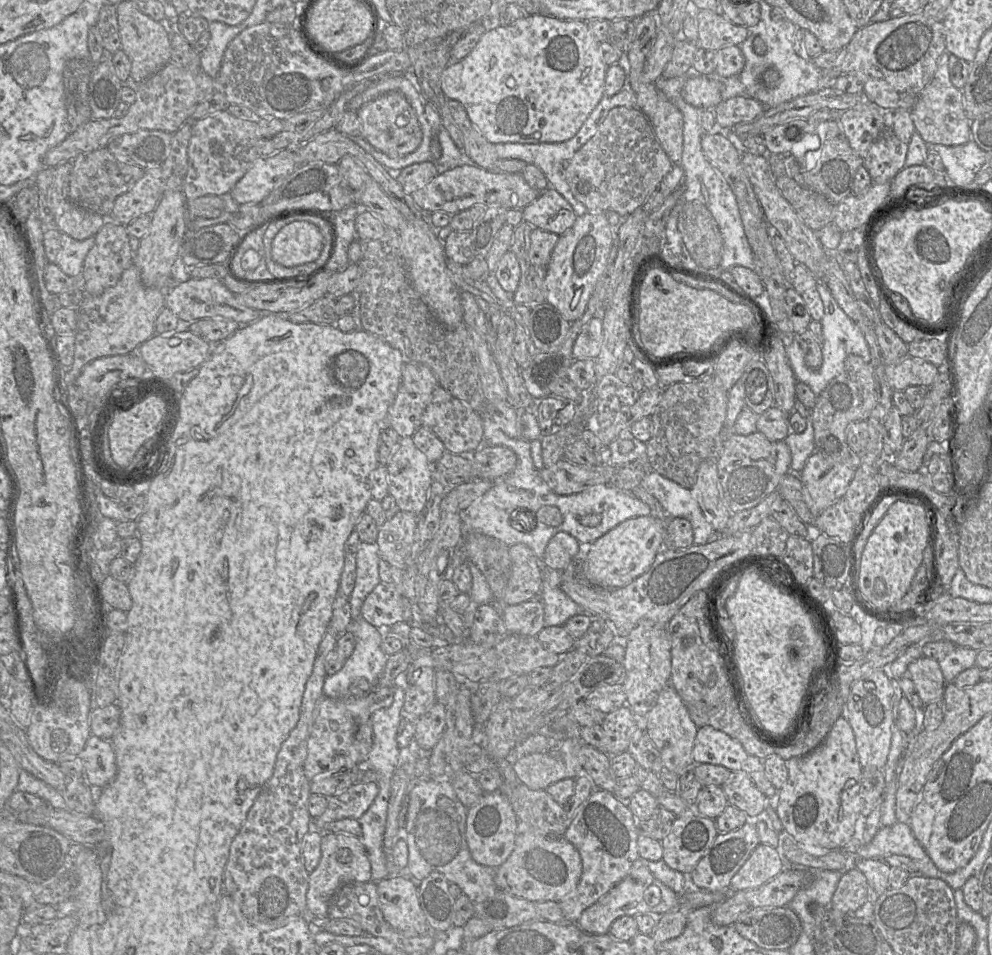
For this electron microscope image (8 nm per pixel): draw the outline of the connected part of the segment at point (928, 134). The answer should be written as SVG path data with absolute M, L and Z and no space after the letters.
M945 51L938 59L936 72L930 83L920 93L911 109L911 114L916 132L927 144L958 146L972 139L971 121L964 110L962 90L956 88L950 80L948 57L949 53Z

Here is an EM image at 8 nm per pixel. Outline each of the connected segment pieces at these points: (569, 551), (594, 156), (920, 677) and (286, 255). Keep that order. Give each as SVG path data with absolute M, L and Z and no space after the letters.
M558 532L549 541L543 560L549 568L563 571L572 558L581 550L579 541L567 532Z
M621 106L614 107L609 111L596 134L565 163L564 178L574 198L588 211L607 212L612 210L621 217L628 217L636 209L642 207L673 165L644 113L639 108Z
M921 657L908 665L907 673L924 706L943 700L947 683L943 677L939 661Z
M294 221L280 229L271 245L272 259L285 267L313 262L320 254L322 235L307 221Z

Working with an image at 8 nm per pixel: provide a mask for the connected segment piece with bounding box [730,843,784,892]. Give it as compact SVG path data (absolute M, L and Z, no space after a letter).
M760 843L730 881L730 892L756 889L784 869L776 848Z

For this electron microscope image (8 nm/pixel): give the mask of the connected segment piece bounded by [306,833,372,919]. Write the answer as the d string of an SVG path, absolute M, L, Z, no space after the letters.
M322 833L321 859L317 867L309 873L307 916L311 919L327 917L329 901L343 885L371 881L371 865L367 851L360 838L345 833Z

